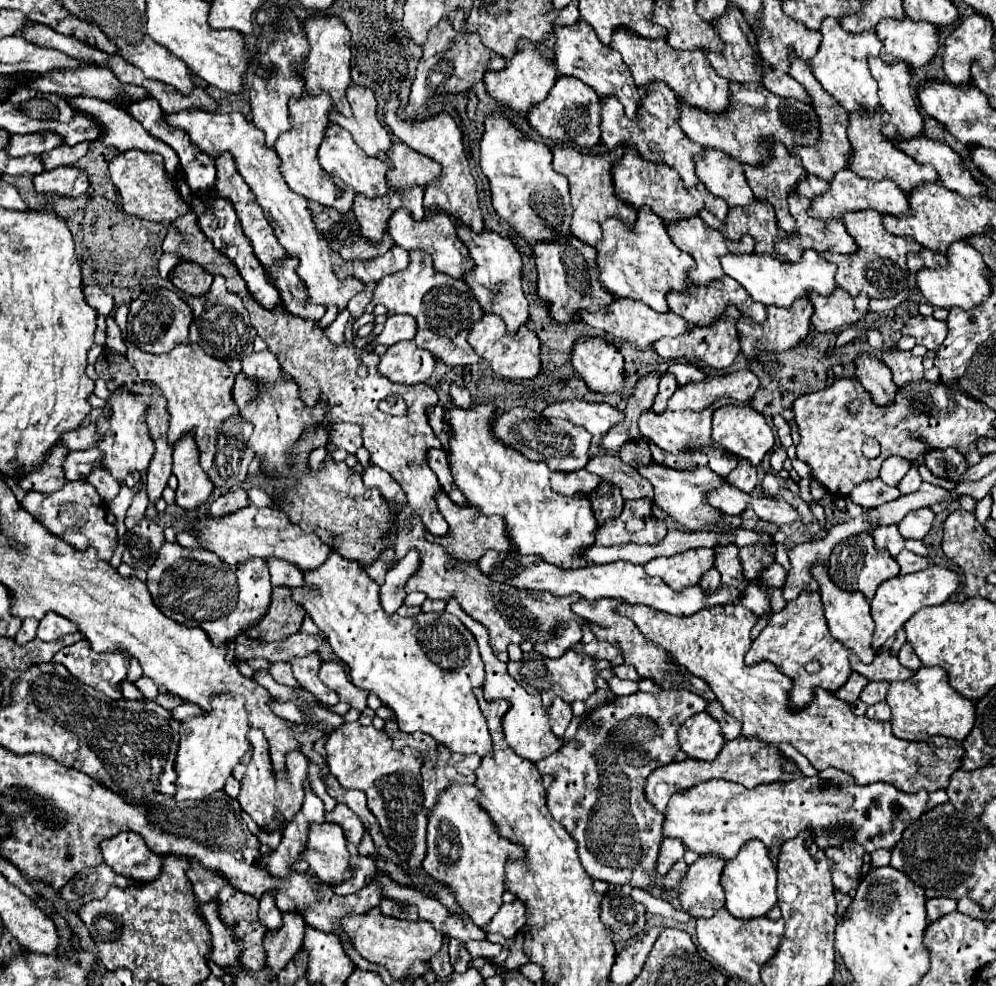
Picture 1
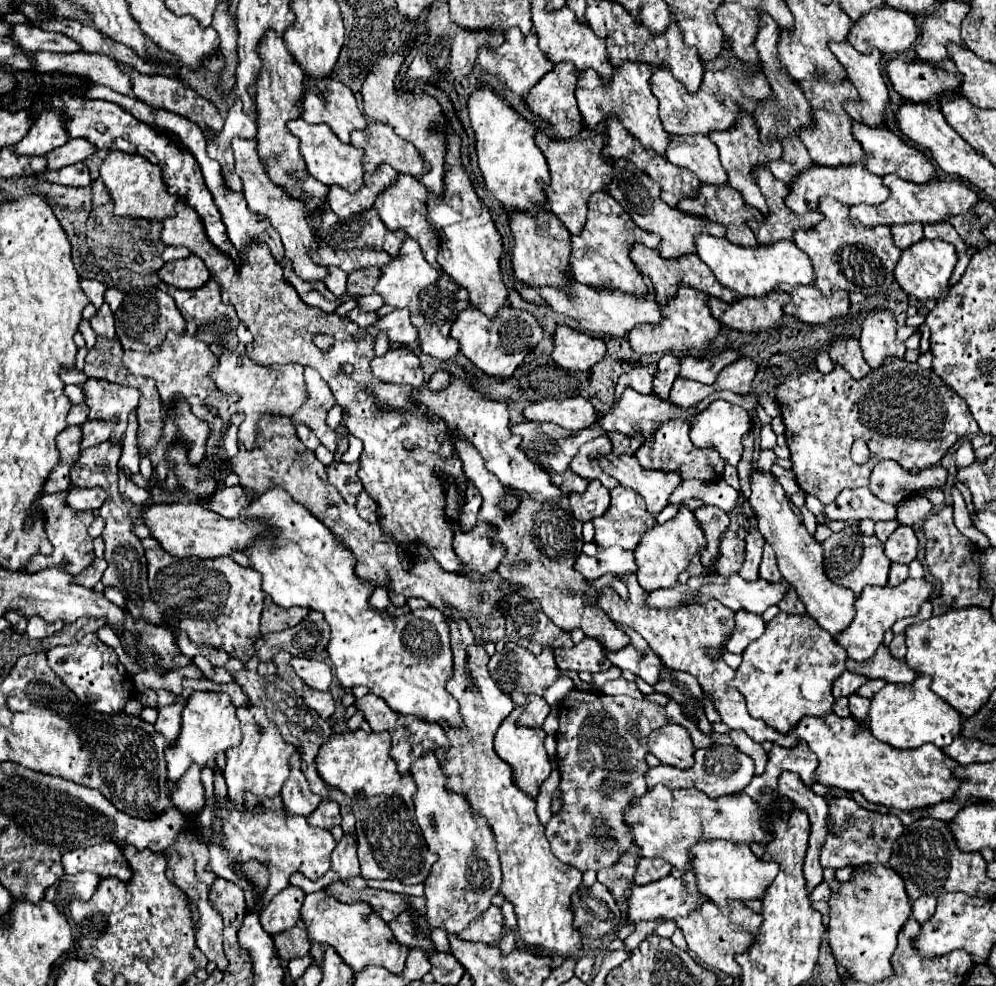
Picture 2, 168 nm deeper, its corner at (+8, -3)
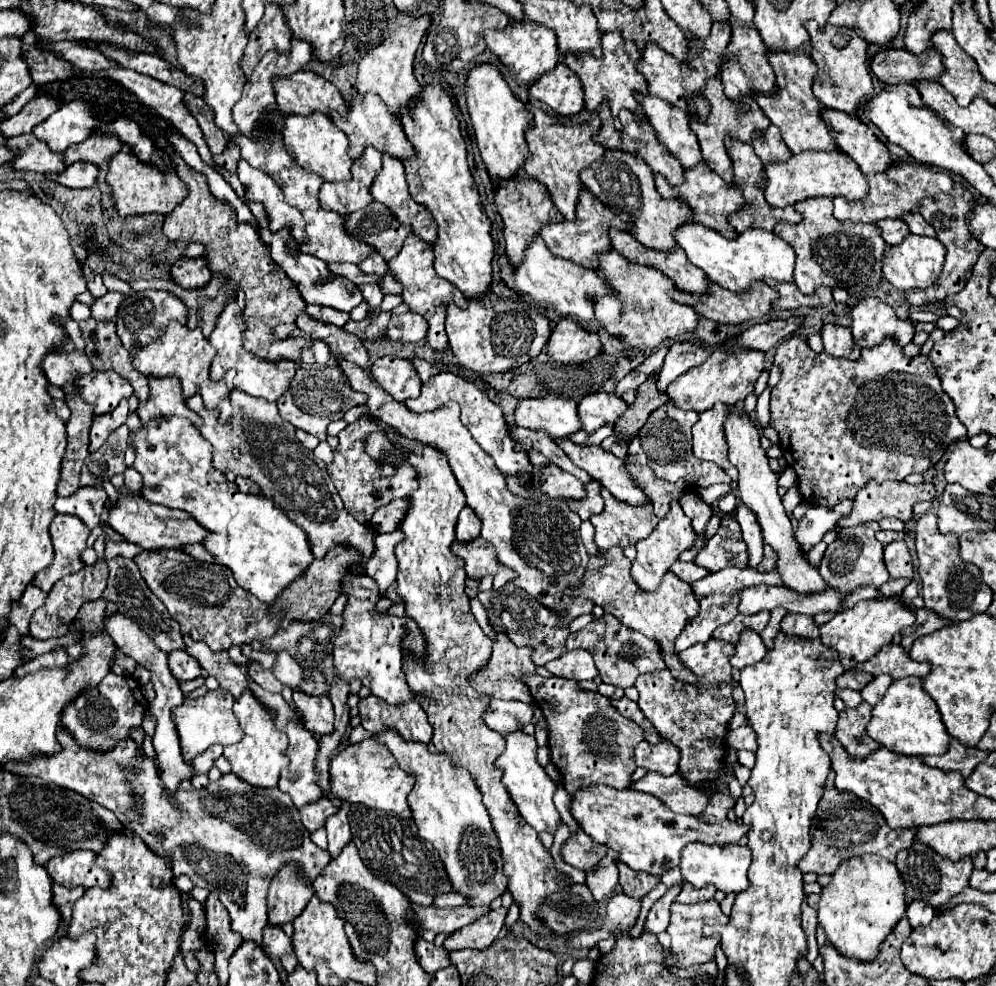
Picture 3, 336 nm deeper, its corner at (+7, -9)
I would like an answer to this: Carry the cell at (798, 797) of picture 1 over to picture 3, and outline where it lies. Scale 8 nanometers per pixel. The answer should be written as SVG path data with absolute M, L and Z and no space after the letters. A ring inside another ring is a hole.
M586 787L580 789L572 799L572 815L580 827L596 841L620 853L620 861L636 871L646 871L650 875L662 875L672 867L678 867L682 849L692 841L702 841L710 845L738 843L748 835L750 825L724 819L720 823L710 823L704 815L680 815L674 813L662 799L650 793L640 793L636 789L616 791L612 787Z

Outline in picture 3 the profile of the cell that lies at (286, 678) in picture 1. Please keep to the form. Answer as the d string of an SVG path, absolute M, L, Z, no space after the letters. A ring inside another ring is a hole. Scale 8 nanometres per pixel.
M250 663L250 669L248 669L250 677L264 689L268 691L274 691L274 693L280 693L284 689L284 685L272 675L272 671L266 671L260 663Z

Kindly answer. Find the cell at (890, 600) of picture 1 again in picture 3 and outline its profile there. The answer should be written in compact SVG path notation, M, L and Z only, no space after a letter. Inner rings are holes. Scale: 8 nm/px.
M902 595L896 597L876 597L856 603L852 609L838 613L832 621L820 625L820 639L826 647L832 647L840 653L840 663L846 669L854 669L856 663L864 663L872 659L880 647L888 645L896 633L900 633L902 627L912 625L916 619L916 613L906 605Z

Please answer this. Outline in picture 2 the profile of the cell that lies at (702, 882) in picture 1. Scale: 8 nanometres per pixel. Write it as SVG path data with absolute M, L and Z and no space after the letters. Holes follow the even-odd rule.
M689 871L685 873L683 877L665 877L661 881L655 881L651 885L643 885L643 887L633 887L631 889L631 895L627 899L627 921L629 923L639 923L639 921L651 921L651 919L657 919L657 917L663 917L663 919L675 919L675 917L685 917L689 915L689 911L697 909L703 901L707 901L707 897L703 897L695 885L695 875Z

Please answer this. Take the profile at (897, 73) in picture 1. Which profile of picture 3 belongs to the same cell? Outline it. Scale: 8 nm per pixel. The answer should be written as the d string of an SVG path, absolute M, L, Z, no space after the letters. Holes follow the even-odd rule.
M808 23L808 33L812 35L812 59L818 65L820 75L816 75L816 99L828 109L844 111L848 115L856 115L856 111L862 107L862 101L870 99L874 95L874 81L870 75L870 65L868 65L868 43L860 39L854 31L848 31L848 45L838 49L832 45L832 37L836 35L838 27L828 25L826 29L818 29L816 23Z

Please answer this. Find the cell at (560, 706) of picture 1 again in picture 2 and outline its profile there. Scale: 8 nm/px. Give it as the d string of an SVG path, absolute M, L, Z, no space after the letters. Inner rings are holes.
M527 695L527 705L523 707L523 713L519 717L519 725L527 725L527 727L541 727L545 717L549 715L549 705L543 697L539 695Z

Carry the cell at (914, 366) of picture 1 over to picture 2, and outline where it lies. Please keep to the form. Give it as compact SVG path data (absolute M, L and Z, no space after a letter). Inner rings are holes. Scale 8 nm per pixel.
M873 309L867 311L863 323L861 323L861 337L859 343L863 349L863 357L869 363L871 369L877 369L885 357L905 355L905 345L897 341L895 337L897 321L895 315L887 309Z

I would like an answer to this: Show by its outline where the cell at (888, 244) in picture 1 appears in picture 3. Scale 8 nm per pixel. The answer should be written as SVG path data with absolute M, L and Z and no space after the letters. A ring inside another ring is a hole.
M806 199L794 207L804 215L802 223L778 223L776 235L790 243L796 251L796 287L804 295L814 295L818 287L842 287L850 295L874 289L882 281L882 259L886 253L886 241L876 225L838 221L832 213L832 199Z

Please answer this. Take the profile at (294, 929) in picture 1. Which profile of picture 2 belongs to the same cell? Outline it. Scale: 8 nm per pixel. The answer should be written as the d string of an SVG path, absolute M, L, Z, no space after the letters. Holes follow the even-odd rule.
M289 885L287 889L283 889L283 893L279 893L261 913L259 921L261 927L269 933L281 933L285 929L291 929L297 921L299 921L299 909L303 905L305 893L299 887Z

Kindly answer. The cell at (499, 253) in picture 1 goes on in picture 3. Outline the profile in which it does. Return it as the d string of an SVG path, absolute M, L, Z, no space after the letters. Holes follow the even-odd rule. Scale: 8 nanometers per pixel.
M426 85L418 101L400 111L400 123L408 141L416 147L416 159L404 163L410 195L430 211L438 225L434 269L440 277L456 285L468 299L482 299L492 285L492 223L482 209L478 187L468 167L466 143L450 95L440 85Z

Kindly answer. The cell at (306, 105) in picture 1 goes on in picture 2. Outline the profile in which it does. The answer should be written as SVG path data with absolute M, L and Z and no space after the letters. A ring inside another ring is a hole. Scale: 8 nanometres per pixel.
M267 29L263 41L257 49L263 69L257 77L257 153L261 161L267 167L267 173L273 183L281 185L291 197L303 201L307 197L319 197L327 201L327 185L315 181L307 169L303 159L299 157L299 141L289 133L287 121L301 117L301 109L297 107L297 101L303 97L303 69L291 61L291 53L287 53L285 41L281 35L277 35L273 29Z

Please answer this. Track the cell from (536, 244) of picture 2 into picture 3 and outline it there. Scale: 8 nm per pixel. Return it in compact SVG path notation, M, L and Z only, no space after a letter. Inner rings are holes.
M520 169L514 179L502 181L498 185L494 203L496 203L496 209L502 217L502 221L504 221L506 253L508 253L508 259L510 259L512 267L518 267L522 263L528 245L534 241L534 237L540 233L540 229L546 223L562 223L564 221L564 215L560 215L560 211L556 211L554 203L548 199L546 187L540 181L528 177L524 173L524 169Z

